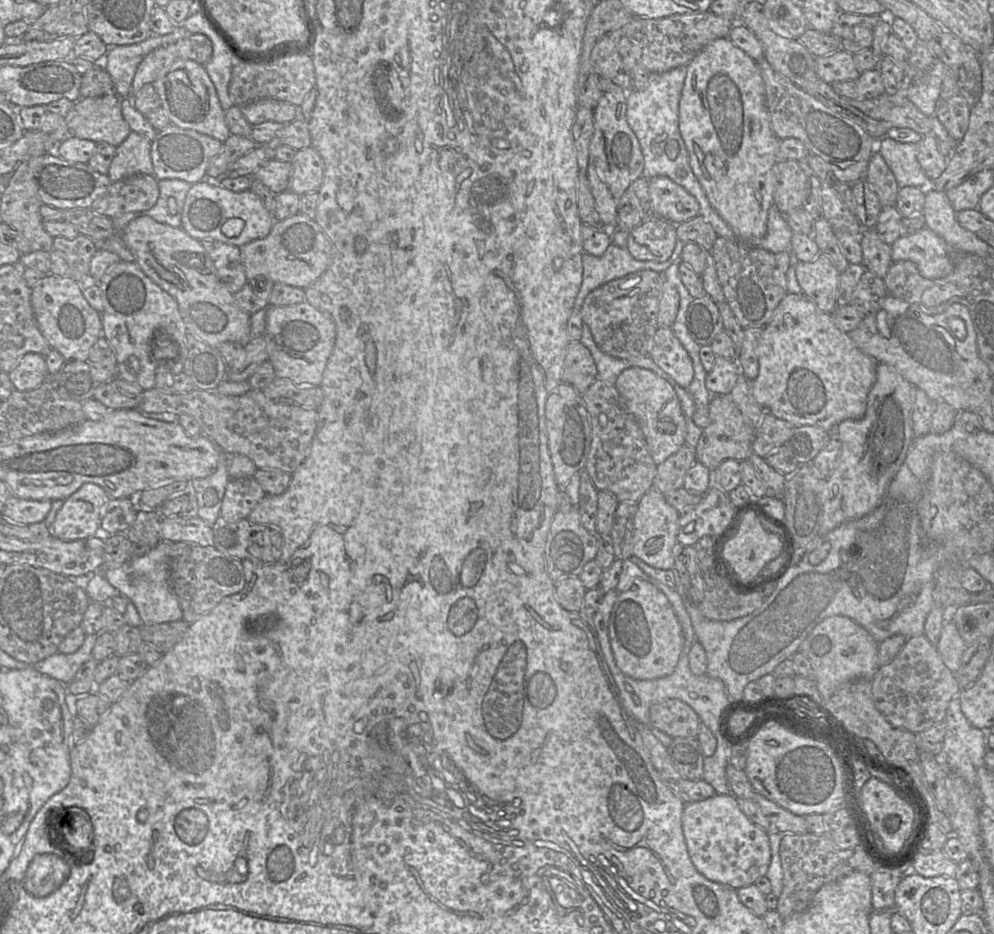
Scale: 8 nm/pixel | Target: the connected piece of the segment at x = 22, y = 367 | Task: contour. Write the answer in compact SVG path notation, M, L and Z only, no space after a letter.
M28 353L18 365L7 373L15 390L30 391L42 385L48 379L45 356Z

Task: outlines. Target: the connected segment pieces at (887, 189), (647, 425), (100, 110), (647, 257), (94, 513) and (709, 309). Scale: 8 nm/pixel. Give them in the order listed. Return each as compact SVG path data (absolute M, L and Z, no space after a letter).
M877 151L869 159L865 180L877 194L882 206L895 206L900 187L893 172Z
M630 367L623 370L614 384L624 406L638 422L650 454L659 465L685 445L687 419L673 386L654 372Z
M116 93L78 102L67 119L70 135L119 146L131 133L123 117L122 102Z
M653 215L630 230L626 249L637 260L663 262L671 258L677 243L676 224Z
M97 484L82 485L63 501L50 533L63 541L91 538L100 533L101 518L111 498Z
M708 294L689 304L685 324L692 339L700 346L710 346L716 335L724 331L719 307Z

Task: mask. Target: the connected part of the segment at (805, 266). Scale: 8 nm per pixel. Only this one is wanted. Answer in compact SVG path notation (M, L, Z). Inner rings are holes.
M819 254L813 261L798 262L796 266L796 278L802 294L828 313L836 309L840 275L832 261L824 254Z

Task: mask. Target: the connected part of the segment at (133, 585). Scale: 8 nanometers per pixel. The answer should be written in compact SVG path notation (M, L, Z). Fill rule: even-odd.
M161 541L147 554L134 557L117 568L104 568L101 573L119 594L136 607L144 625L178 621L183 618L180 602L170 584L170 542Z

